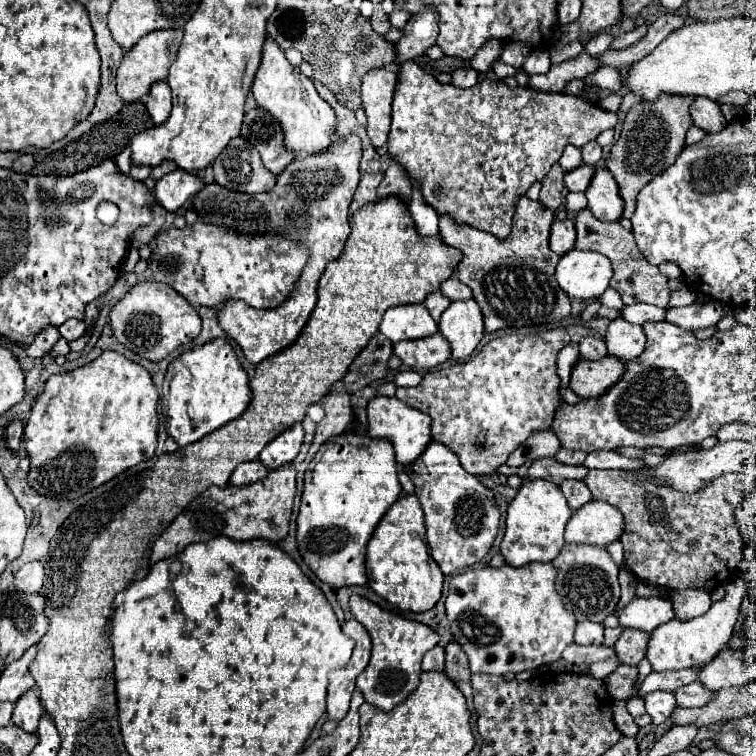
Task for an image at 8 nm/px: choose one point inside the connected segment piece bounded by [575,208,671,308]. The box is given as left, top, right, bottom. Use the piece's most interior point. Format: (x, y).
(635, 279)

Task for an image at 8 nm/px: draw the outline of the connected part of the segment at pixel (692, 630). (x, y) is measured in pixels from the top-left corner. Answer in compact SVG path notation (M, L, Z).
M733 578L725 584L727 596L719 602L715 602L709 612L703 616L697 616L689 622L677 622L671 620L657 630L653 630L651 640L649 640L649 650L647 658L653 666L653 670L683 670L683 668L705 668L731 640L733 628L739 616L739 604L745 594L745 582L743 578Z

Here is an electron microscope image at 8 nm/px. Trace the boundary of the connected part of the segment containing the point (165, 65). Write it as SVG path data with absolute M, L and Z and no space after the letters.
M153 30L145 34L145 38L139 38L133 50L127 50L123 54L123 60L117 68L115 80L117 80L117 94L125 102L137 102L149 94L149 86L153 82L165 80L171 62L177 58L177 50L183 40L183 30Z

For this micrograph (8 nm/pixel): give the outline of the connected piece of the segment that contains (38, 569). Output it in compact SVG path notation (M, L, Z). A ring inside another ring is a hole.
M29 562L15 574L17 590L21 592L39 592L43 586L43 562Z

